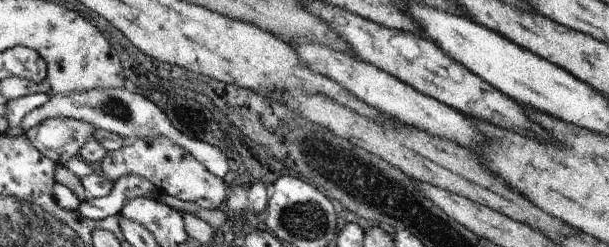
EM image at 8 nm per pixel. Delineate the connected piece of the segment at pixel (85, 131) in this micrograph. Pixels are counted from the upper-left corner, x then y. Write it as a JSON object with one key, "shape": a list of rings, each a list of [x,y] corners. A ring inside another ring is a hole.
{"shape":[[[50,118],[27,130],[25,135],[46,158],[64,164],[78,156],[80,149],[94,136],[94,132],[96,128],[84,120]]]}

